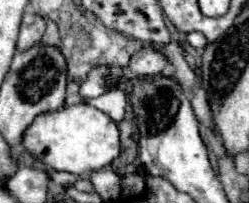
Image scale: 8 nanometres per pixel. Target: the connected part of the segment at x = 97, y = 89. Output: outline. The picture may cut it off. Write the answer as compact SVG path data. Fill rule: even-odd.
M107 66L93 68L93 70L89 72L89 76L87 76L87 80L81 84L81 90L79 90L81 98L97 98L97 96L105 94L105 92L107 92L107 88L105 88L103 80L105 80L107 72L109 72L109 68L107 68Z

